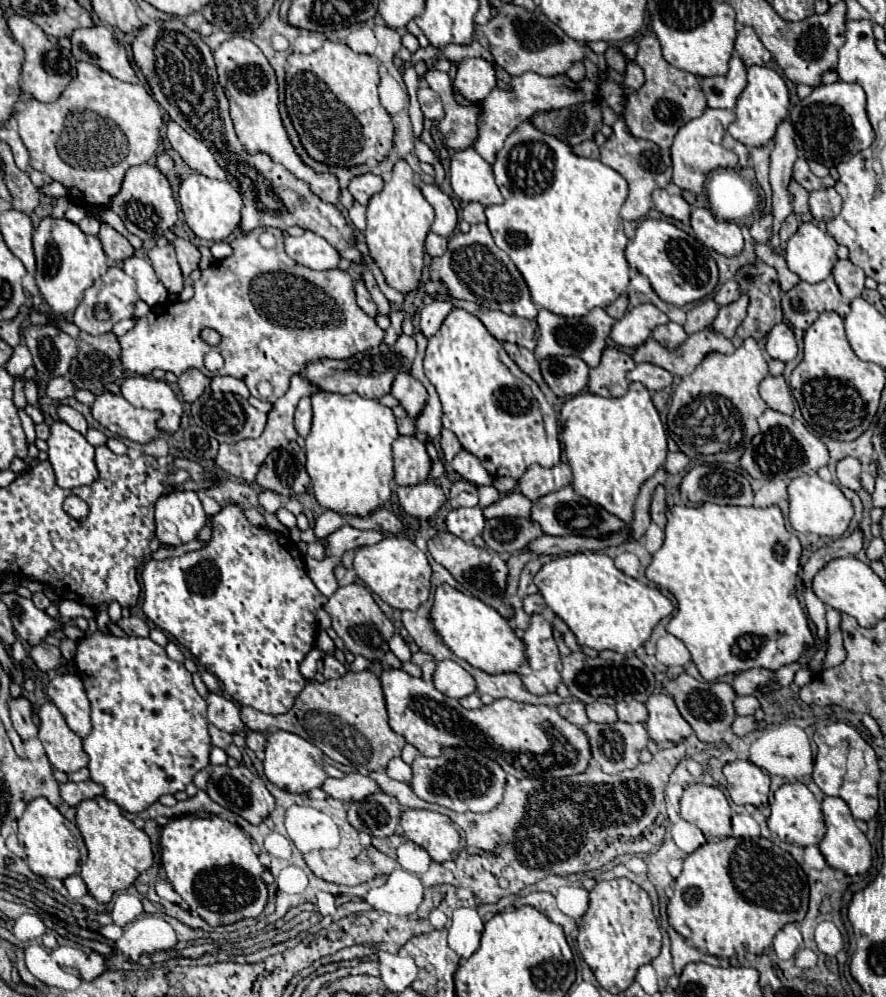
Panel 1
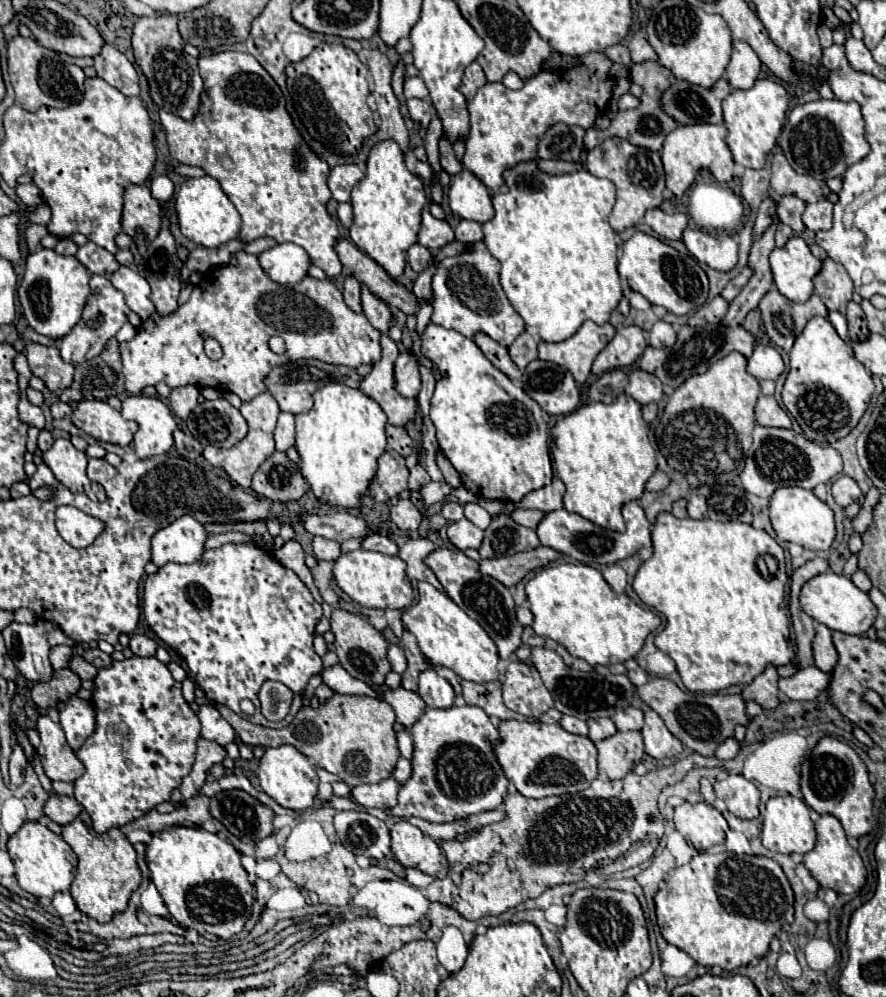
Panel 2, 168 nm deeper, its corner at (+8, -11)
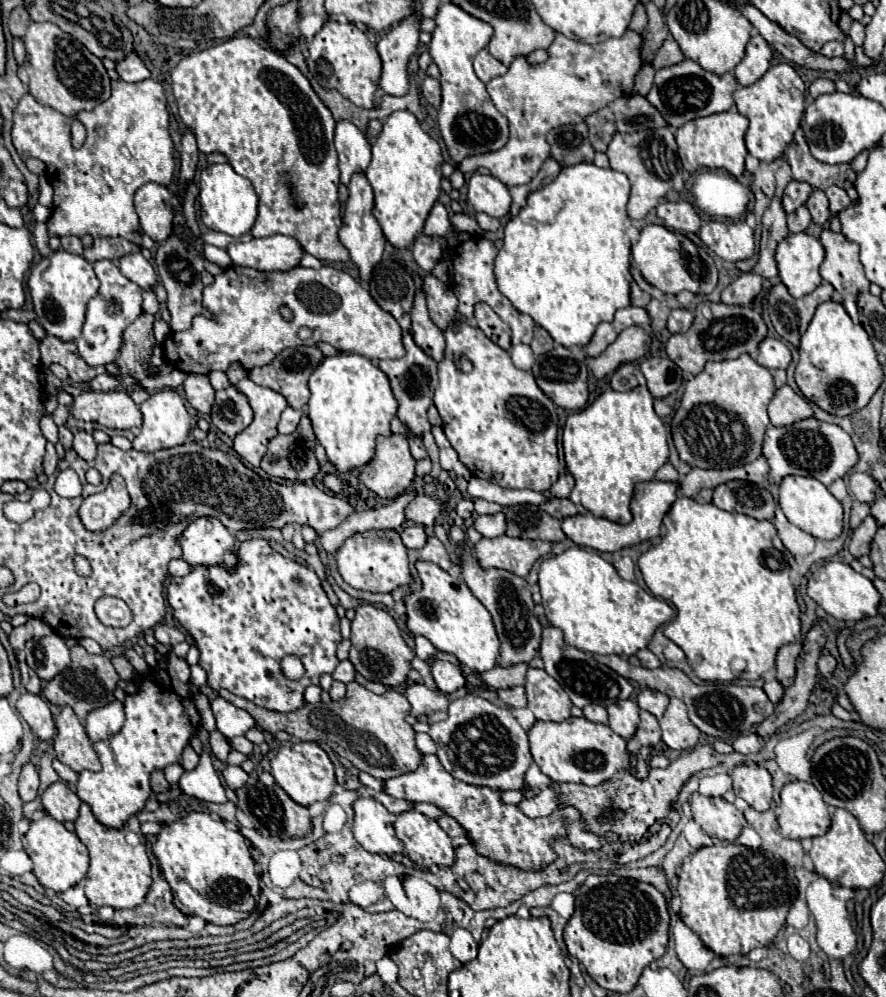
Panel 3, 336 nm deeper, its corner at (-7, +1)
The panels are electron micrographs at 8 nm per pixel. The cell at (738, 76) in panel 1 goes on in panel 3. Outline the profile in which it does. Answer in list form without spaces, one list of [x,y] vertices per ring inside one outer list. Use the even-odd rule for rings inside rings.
[[[684,58],[680,64],[656,70],[654,84],[652,84],[650,92],[646,94],[646,100],[662,114],[662,118],[666,120],[666,124],[672,130],[678,130],[688,120],[730,110],[734,106],[732,94],[734,94],[736,86],[738,86],[738,82],[736,82],[734,74],[726,72],[726,74],[718,76],[718,74],[704,70],[694,60]]]

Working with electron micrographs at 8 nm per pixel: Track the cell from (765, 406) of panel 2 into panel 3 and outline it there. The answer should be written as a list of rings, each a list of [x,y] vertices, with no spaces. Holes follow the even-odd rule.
[[[790,386],[780,388],[768,406],[770,424],[776,428],[790,426],[804,418],[812,418],[812,414],[814,412],[810,408],[810,402],[804,396],[796,394]]]

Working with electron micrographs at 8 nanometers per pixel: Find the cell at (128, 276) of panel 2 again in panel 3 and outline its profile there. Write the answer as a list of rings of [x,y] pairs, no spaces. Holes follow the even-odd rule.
[[[128,254],[120,258],[120,272],[132,282],[136,282],[140,288],[156,286],[156,272],[142,254]]]

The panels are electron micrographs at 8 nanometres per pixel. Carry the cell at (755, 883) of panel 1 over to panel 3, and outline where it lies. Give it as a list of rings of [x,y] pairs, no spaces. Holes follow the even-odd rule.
[[[730,842],[730,844],[722,844],[722,846],[710,846],[710,848],[700,848],[696,850],[692,856],[690,856],[690,862],[686,858],[686,862],[682,864],[682,870],[678,874],[678,896],[680,896],[680,902],[682,902],[682,908],[680,908],[680,918],[682,922],[700,936],[700,940],[704,942],[704,946],[708,950],[712,950],[714,954],[718,956],[730,956],[730,954],[748,954],[752,948],[760,948],[760,946],[766,946],[770,944],[778,930],[784,926],[786,922],[786,916],[788,916],[788,910],[792,906],[792,900],[796,896],[796,886],[794,886],[794,872],[782,862],[782,860],[776,860],[776,856],[772,856],[770,852],[766,850],[750,850],[746,846],[740,846],[736,842]]]

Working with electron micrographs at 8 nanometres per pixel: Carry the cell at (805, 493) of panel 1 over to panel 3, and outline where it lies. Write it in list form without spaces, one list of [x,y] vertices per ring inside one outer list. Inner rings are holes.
[[[786,476],[780,482],[778,504],[786,518],[818,540],[838,538],[842,532],[842,504],[828,492],[828,488],[812,476]]]

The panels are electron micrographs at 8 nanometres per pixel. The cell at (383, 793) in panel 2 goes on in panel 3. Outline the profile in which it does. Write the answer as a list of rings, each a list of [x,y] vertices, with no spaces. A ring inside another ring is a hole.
[[[436,754],[422,758],[416,772],[396,776],[386,780],[386,792],[394,798],[404,798],[408,802],[428,802],[438,806],[446,816],[454,818],[464,830],[476,852],[494,864],[514,866],[520,870],[538,872],[556,860],[552,842],[556,838],[566,838],[574,848],[582,852],[596,852],[604,844],[614,844],[620,840],[616,832],[594,834],[582,818],[582,812],[570,804],[560,804],[550,816],[528,818],[518,804],[502,802],[502,790],[488,786],[474,786],[454,778],[438,760]]]

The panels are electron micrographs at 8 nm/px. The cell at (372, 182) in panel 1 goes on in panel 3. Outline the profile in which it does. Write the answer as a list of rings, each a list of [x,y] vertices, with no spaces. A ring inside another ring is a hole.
[[[338,120],[334,130],[334,144],[340,160],[342,184],[348,184],[352,172],[364,172],[370,164],[370,144],[360,128],[350,120]]]

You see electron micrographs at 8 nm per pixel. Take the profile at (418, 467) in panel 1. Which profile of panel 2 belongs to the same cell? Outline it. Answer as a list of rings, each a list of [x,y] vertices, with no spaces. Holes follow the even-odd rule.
[[[385,452],[379,458],[379,468],[369,492],[377,502],[387,502],[407,488],[407,480],[409,470],[405,466],[405,458],[397,452]]]

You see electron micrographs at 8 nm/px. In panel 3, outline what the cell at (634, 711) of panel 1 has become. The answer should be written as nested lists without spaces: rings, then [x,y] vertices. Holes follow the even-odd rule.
[[[644,688],[640,694],[638,694],[638,706],[642,710],[648,710],[650,714],[654,714],[656,718],[660,718],[668,706],[668,696],[662,694],[662,692],[656,692],[656,690],[650,690],[650,688]]]

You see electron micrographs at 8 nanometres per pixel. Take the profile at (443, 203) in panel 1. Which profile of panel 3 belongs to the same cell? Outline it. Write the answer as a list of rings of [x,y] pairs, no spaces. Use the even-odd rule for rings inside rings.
[[[436,202],[432,206],[432,210],[430,210],[430,214],[428,214],[426,222],[424,222],[424,230],[422,232],[426,236],[440,236],[440,238],[452,234],[452,224],[448,220],[448,212],[440,202]]]

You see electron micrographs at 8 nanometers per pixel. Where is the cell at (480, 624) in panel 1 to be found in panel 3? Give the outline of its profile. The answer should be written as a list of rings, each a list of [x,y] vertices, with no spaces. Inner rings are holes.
[[[418,560],[416,570],[422,586],[418,590],[410,590],[404,598],[408,630],[414,636],[428,638],[440,652],[454,654],[472,670],[492,670],[496,666],[496,656],[500,656],[500,640],[496,636],[492,616],[484,604],[470,592],[462,578],[452,578],[434,562]]]

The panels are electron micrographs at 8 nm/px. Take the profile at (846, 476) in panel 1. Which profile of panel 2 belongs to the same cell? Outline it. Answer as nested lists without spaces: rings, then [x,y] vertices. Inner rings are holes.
[[[839,476],[837,480],[833,480],[833,498],[839,506],[849,506],[851,502],[859,502],[863,498],[857,482],[849,476]]]

